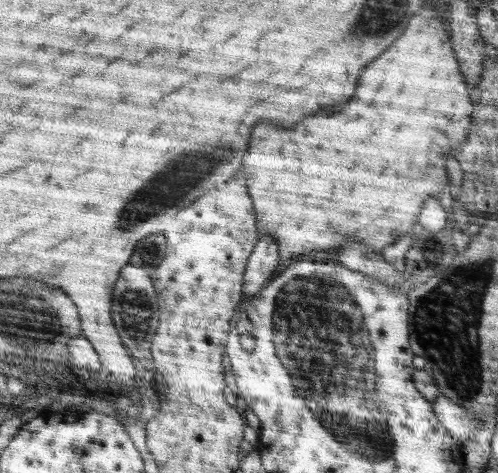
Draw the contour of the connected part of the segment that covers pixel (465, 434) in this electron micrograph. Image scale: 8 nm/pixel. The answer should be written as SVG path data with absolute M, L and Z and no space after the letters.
M439 394L433 402L433 409L438 417L438 422L453 434L458 442L464 442L473 437L476 429L480 427L480 420L474 420L474 417L458 403Z

